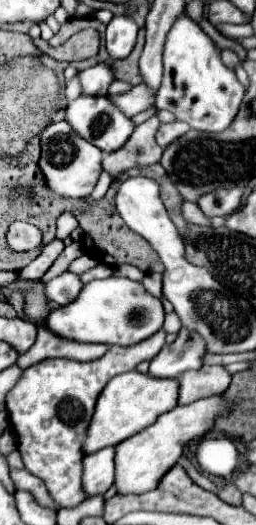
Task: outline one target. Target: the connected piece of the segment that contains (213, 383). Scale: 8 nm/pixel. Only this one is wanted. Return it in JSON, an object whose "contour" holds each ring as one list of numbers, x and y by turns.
{"contour":[[201,366,199,370,187,370,179,378,179,406,191,404,201,398,223,394,229,386,229,374,223,366]]}

